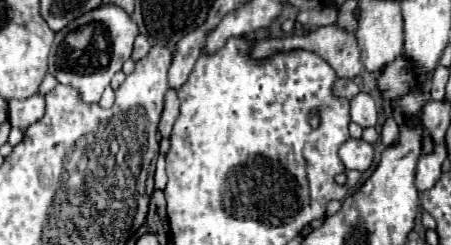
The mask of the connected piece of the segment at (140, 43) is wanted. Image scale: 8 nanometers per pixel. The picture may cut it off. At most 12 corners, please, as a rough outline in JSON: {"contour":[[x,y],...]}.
{"contour":[[139,34],[133,48],[133,58],[139,62],[149,54],[147,36]]}

